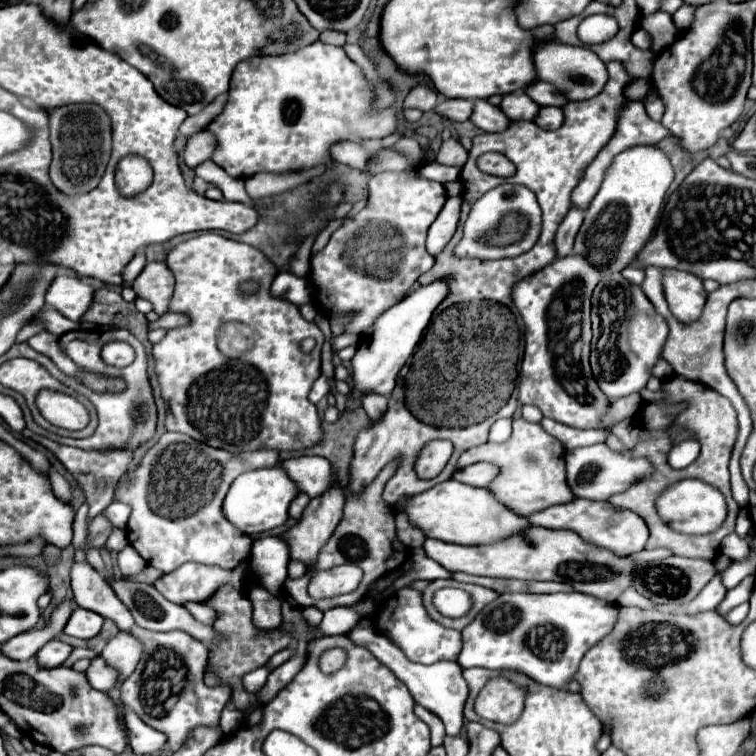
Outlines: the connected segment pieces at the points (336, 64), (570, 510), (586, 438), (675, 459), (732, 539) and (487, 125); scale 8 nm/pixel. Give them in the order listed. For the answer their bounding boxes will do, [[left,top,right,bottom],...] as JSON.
[[204,41,396,179],[528,499,648,555],[540,419,606,449],[668,439,700,469],[720,533,749,561],[470,99,510,131]]

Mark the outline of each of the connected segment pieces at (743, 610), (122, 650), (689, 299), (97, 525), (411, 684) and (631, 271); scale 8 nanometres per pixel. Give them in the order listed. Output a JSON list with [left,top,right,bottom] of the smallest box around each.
[[726,605,748,625],[100,633,142,693],[662,269,706,323],[86,515,112,549],[348,627,468,735],[622,267,644,285]]

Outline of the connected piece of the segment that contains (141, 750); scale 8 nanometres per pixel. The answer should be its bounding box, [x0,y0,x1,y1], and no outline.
[118,699,166,755]

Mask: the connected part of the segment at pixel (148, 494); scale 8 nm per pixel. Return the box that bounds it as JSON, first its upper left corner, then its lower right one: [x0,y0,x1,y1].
[114,433,278,574]

